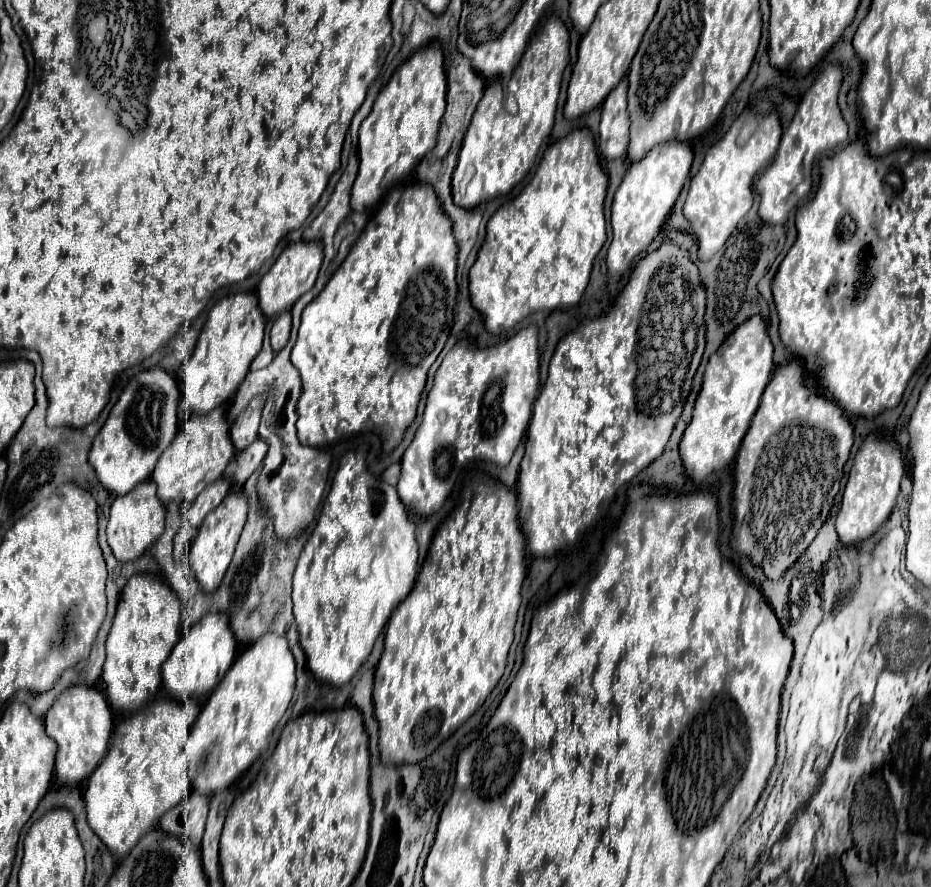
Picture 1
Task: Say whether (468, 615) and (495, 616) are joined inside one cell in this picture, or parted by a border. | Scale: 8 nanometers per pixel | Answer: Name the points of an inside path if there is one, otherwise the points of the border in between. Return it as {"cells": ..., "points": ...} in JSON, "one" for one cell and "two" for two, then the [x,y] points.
{"cells":"one","points":[[489,634],[494,629]]}

